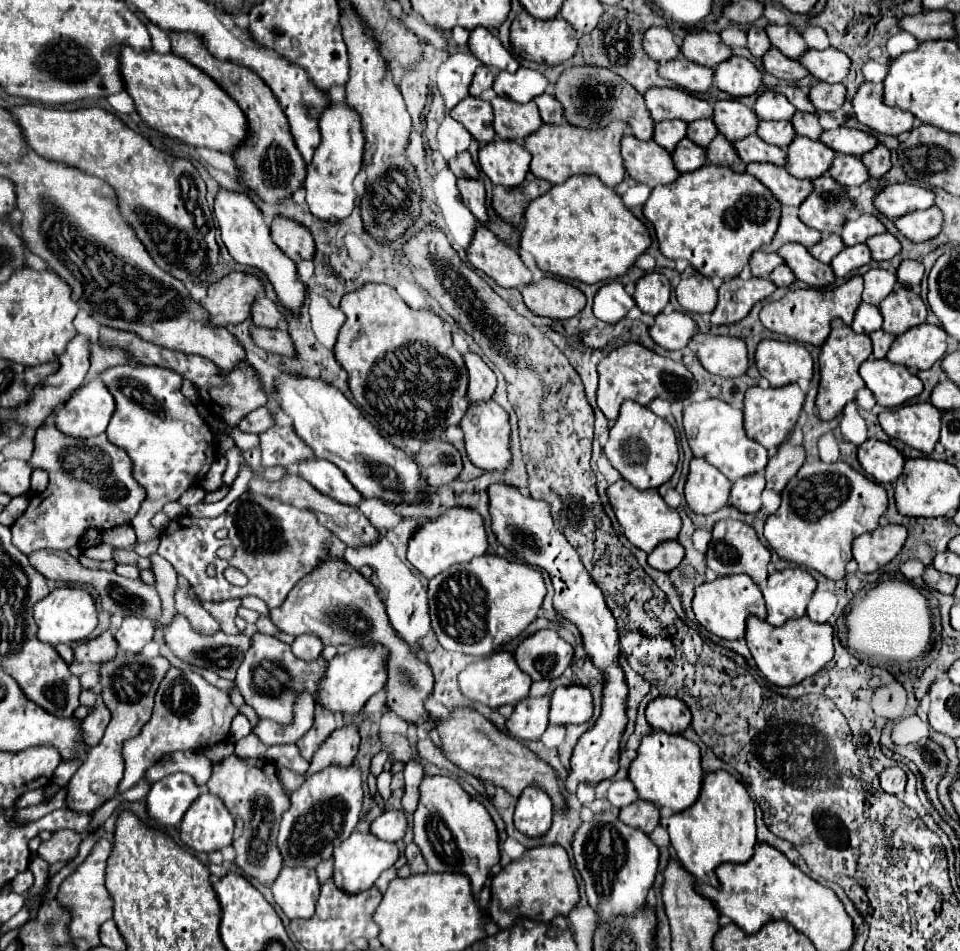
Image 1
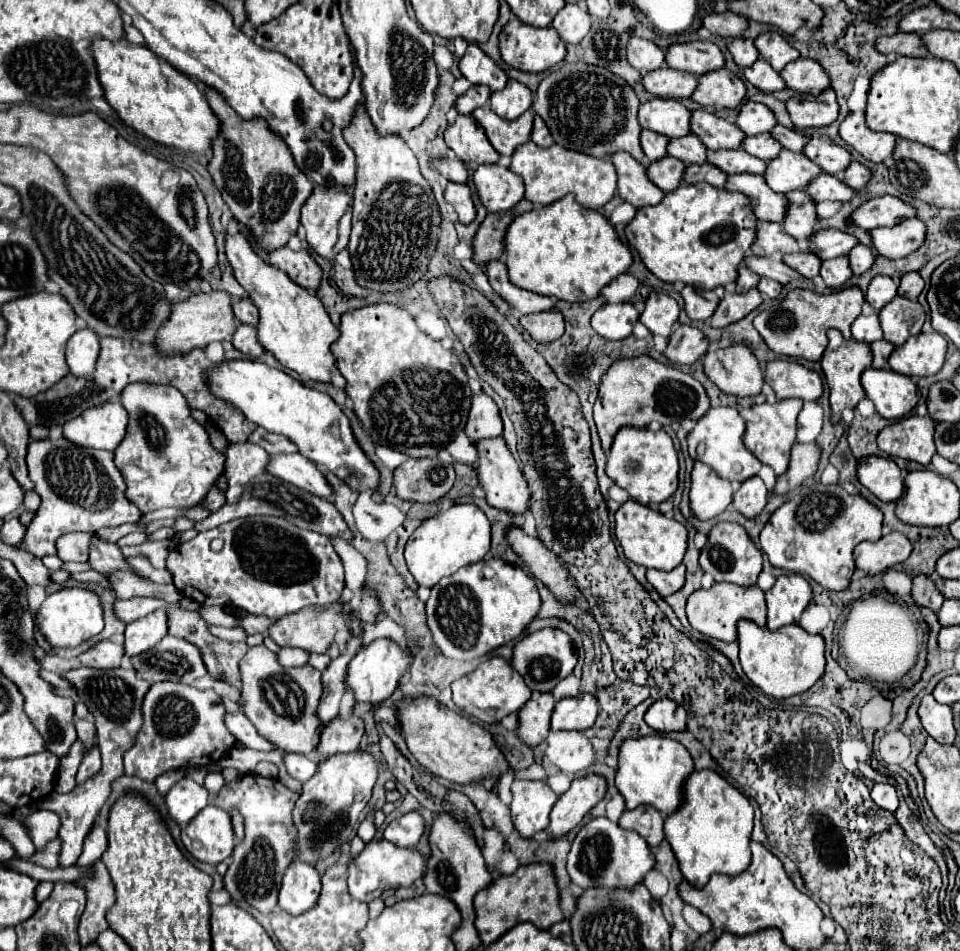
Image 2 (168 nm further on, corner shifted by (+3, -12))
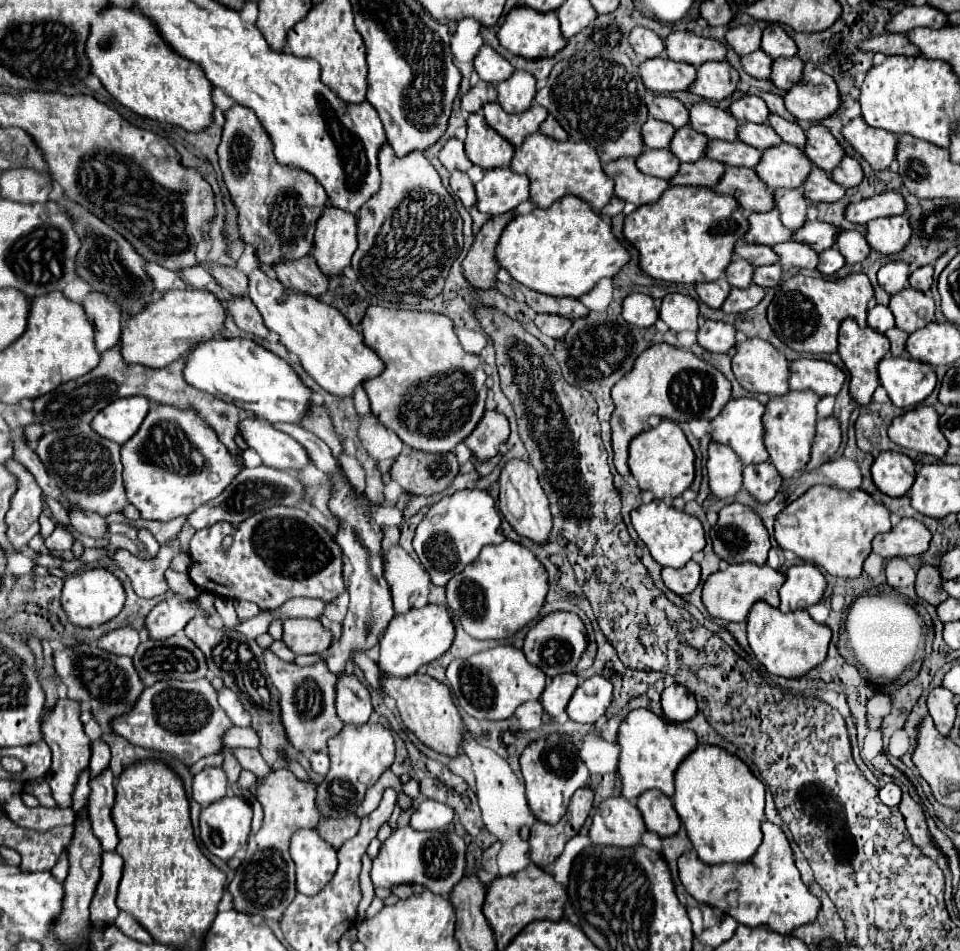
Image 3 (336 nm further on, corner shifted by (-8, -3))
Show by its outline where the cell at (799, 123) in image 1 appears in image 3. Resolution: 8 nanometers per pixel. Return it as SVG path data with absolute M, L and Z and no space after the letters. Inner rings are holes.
M769 115L769 125L773 127L773 131L789 145L795 145L795 147L803 147L805 145L805 131L797 125L797 123L791 123L791 121L785 121L781 119L779 115Z

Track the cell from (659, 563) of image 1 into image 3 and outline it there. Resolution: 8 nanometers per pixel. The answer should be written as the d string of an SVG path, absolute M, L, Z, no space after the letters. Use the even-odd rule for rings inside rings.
M689 561L685 567L681 569L671 569L671 567L663 567L663 581L665 587L671 589L673 593L685 597L689 593L695 591L695 587L699 585L701 579L701 569L695 561Z

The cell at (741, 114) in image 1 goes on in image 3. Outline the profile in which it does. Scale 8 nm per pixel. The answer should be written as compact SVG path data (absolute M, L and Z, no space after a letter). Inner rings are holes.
M707 101L695 103L689 109L689 127L709 139L735 141L737 139L737 119L729 111L717 109Z

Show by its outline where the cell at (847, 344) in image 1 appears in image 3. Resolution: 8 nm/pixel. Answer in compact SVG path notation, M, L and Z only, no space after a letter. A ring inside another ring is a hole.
M845 319L841 323L839 329L839 355L845 363L845 367L849 369L851 375L851 383L849 383L849 391L851 397L859 403L859 405L867 405L871 401L873 391L879 387L879 375L877 375L877 363L889 353L889 339L879 333L873 331L871 327L859 327L853 319Z

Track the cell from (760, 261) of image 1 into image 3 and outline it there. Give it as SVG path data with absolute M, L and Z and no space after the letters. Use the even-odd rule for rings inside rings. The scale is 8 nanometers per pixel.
M737 259L733 263L729 263L727 271L725 271L725 279L731 287L739 287L745 289L751 285L753 281L753 265L747 263L745 259Z

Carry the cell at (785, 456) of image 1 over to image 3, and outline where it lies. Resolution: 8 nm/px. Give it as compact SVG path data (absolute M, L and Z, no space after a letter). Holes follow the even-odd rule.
M825 417L817 421L817 435L811 447L811 461L807 465L807 471L815 469L819 463L829 461L841 445L841 429L837 417Z

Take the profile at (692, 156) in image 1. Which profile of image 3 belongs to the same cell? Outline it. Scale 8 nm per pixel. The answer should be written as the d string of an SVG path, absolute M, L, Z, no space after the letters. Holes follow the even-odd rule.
M645 147L645 151L637 159L637 167L645 175L653 175L653 177L669 181L679 171L679 161L667 149L653 151L653 149Z

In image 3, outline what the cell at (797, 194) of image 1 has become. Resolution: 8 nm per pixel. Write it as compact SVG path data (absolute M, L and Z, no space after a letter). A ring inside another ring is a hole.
M725 167L721 183L713 191L721 195L735 195L747 211L771 211L775 207L769 187L753 169L747 167Z

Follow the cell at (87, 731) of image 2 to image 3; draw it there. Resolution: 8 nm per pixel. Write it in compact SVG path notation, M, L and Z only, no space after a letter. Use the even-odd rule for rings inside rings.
M99 739L93 741L93 755L91 755L91 765L89 765L91 777L103 773L109 767L109 757L111 757L111 753L109 753L107 743L103 743Z

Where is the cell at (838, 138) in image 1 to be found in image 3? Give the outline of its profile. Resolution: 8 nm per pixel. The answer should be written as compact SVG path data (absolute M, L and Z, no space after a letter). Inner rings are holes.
M811 125L807 129L807 143L803 151L813 165L827 173L831 173L845 155L839 141L823 125Z

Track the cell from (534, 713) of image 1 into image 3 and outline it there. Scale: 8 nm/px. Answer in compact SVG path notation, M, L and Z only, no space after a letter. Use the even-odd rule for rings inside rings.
M575 673L557 675L557 679L549 679L549 683L541 695L541 703L551 717L557 717L559 713L565 711L571 695L577 689L577 681L579 681L579 677Z

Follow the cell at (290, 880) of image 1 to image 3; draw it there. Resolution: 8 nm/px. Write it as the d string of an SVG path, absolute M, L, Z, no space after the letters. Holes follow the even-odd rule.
M317 829L295 831L289 853L297 867L297 891L303 895L317 895L335 875L337 851Z

